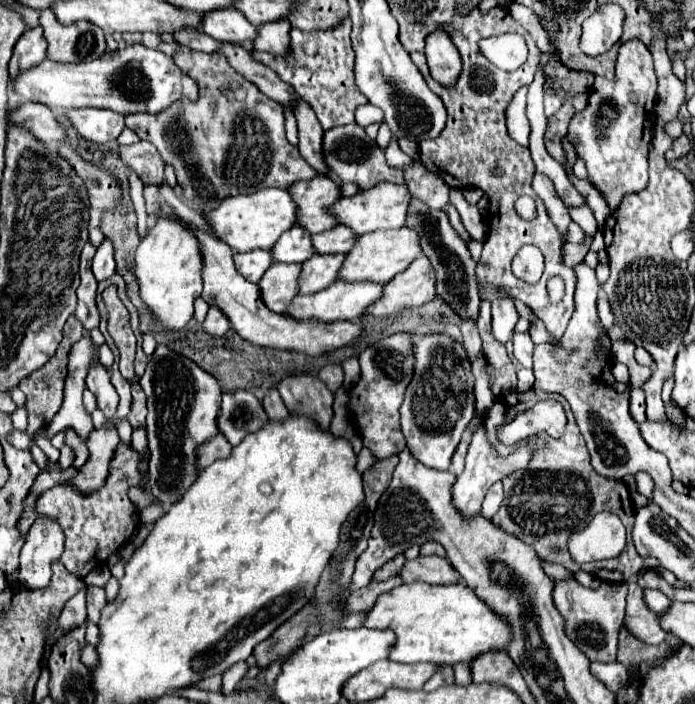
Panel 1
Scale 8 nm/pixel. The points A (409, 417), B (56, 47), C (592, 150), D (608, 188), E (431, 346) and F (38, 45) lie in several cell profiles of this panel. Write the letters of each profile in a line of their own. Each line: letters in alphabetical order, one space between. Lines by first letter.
A E
B
C D
F

